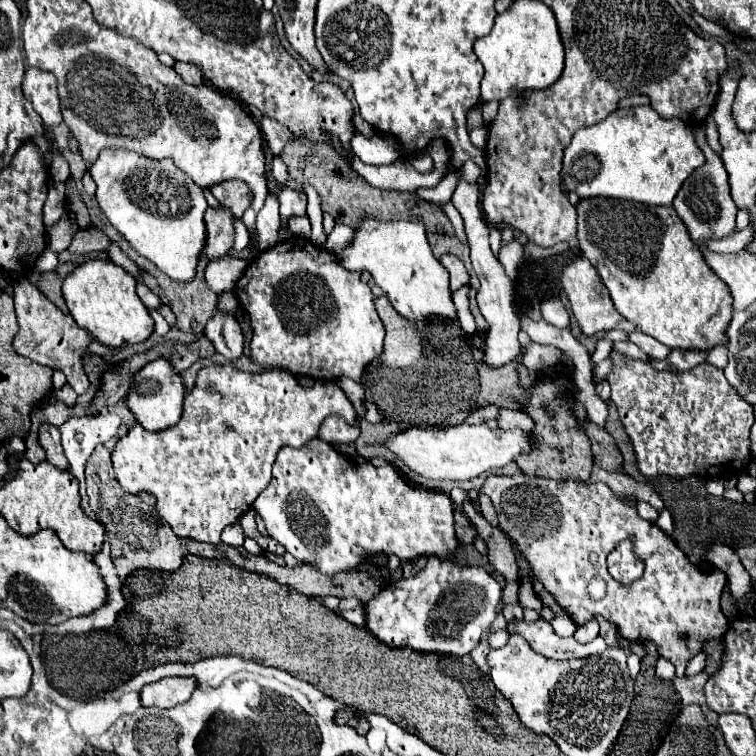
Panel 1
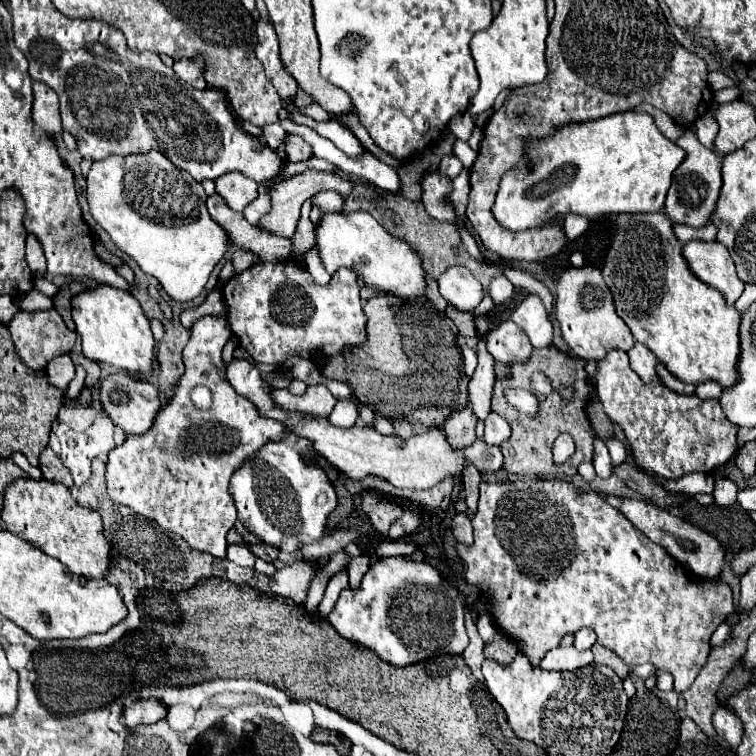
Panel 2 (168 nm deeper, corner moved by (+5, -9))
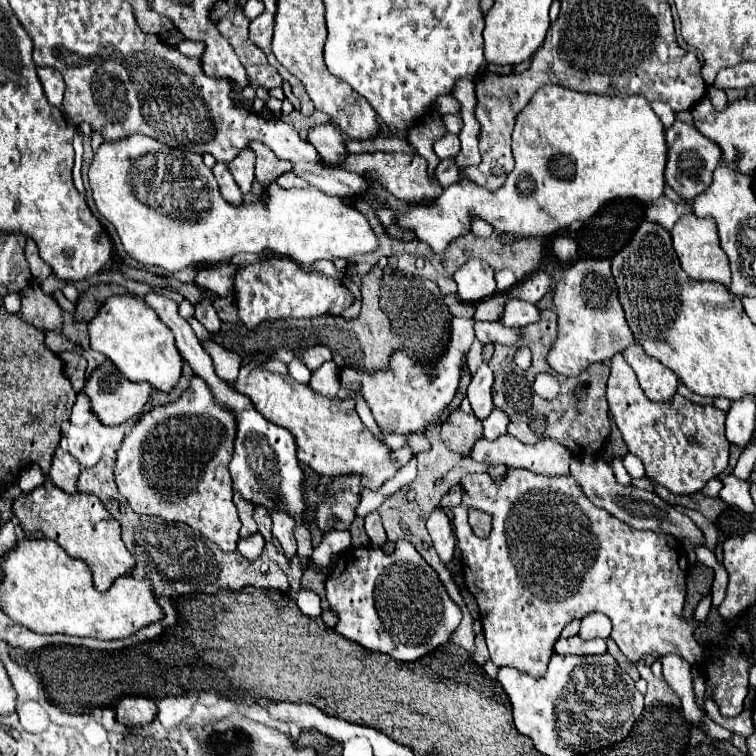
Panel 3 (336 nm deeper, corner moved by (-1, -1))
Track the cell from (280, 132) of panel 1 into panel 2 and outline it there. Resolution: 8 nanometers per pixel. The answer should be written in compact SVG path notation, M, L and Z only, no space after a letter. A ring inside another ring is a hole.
M289 135L285 141L285 155L291 163L299 163L299 161L309 159L313 153L311 153L311 147L301 137Z

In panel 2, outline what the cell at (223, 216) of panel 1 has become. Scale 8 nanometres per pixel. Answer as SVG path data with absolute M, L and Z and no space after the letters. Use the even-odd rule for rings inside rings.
M211 195L207 199L207 211L211 219L229 233L231 245L255 251L263 262L274 263L291 257L291 241L287 237L277 237L275 233L267 233L267 229L251 225L243 213L229 211L221 197Z

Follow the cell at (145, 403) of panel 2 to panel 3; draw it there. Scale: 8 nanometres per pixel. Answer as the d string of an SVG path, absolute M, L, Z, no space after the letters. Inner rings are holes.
M109 359L93 369L93 373L89 375L83 391L89 397L91 411L95 413L95 417L103 425L119 425L119 423L125 423L125 421L133 419L133 417L137 417L143 411L143 407L149 403L149 399L151 399L149 397L151 385L129 381L127 377L123 377L119 373L119 369Z

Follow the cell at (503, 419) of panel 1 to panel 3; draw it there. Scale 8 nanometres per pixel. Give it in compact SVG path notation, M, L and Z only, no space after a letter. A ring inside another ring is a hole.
M493 409L487 419L483 419L483 437L495 441L507 433L507 415L501 409Z

